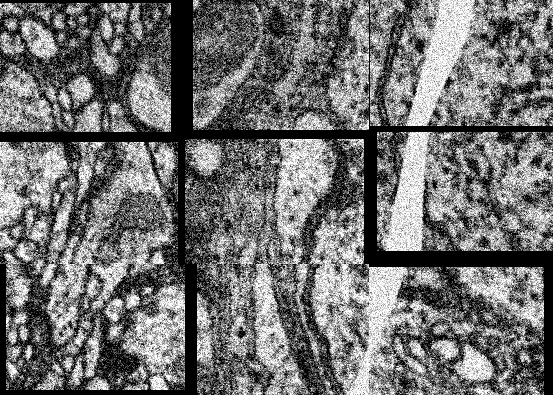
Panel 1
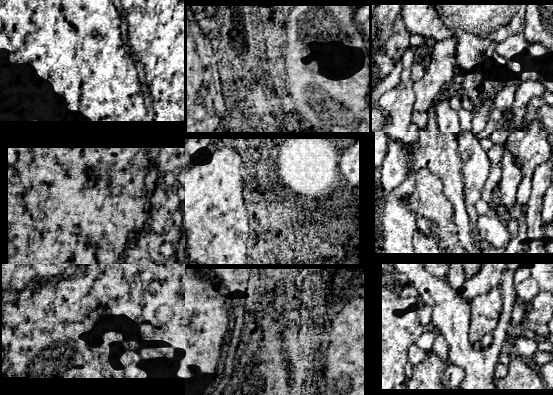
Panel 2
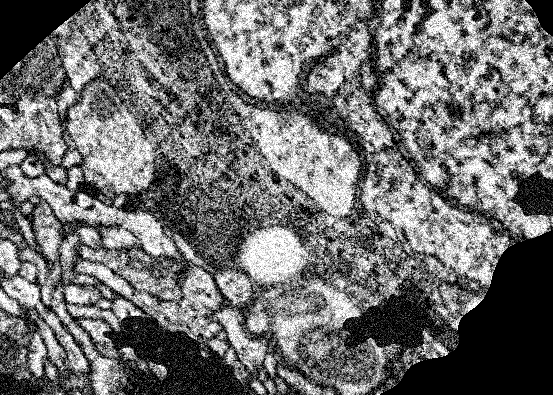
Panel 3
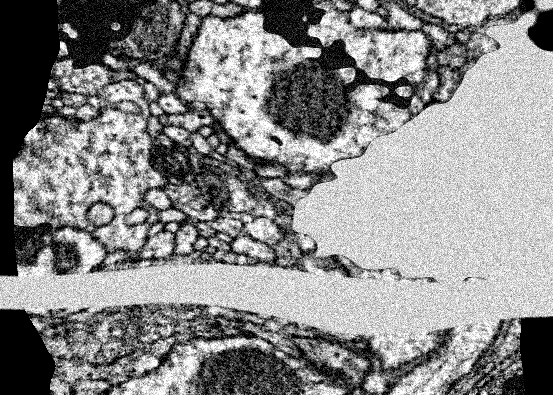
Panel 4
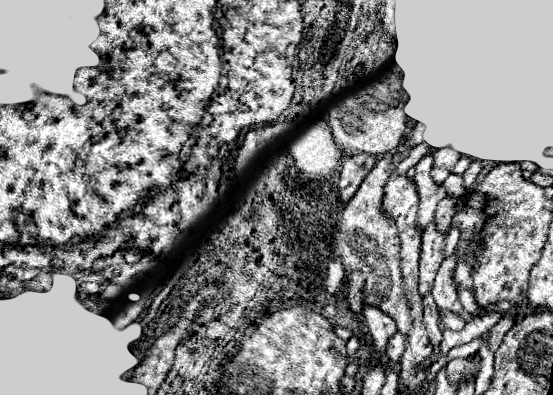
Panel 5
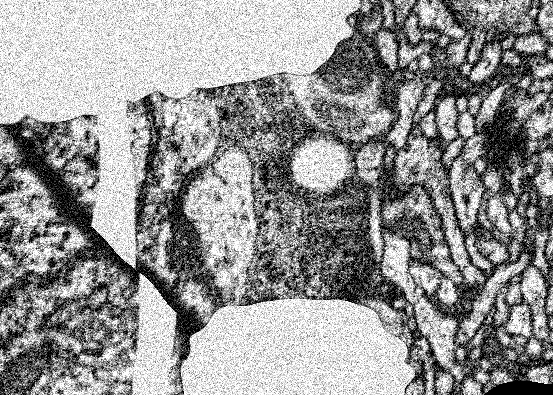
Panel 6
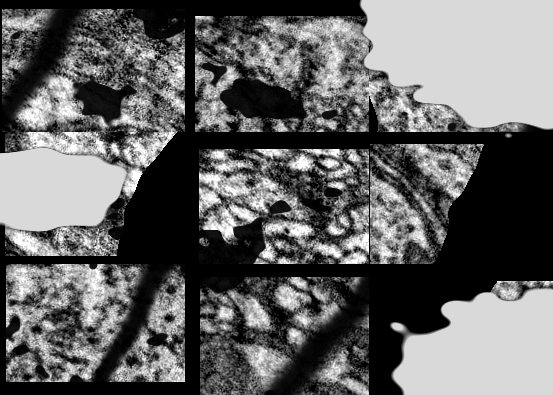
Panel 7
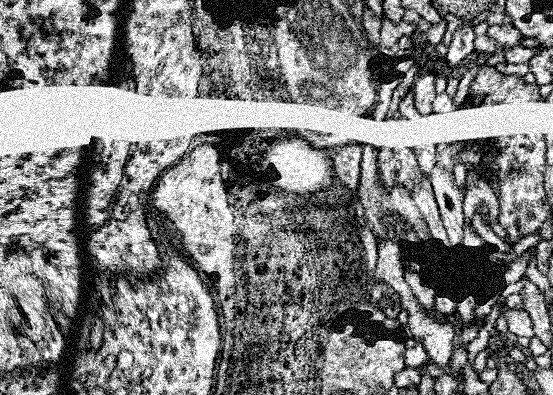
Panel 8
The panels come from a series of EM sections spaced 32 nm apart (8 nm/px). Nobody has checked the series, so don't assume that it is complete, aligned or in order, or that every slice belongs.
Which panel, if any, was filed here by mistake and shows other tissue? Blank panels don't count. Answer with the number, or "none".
4

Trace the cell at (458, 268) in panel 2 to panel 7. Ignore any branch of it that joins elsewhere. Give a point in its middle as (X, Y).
(244, 214)

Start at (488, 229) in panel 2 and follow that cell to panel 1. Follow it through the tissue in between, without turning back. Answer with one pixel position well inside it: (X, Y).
(25, 251)

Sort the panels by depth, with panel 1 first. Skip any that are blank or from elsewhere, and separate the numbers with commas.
1, 7, 5, 8, 6, 3, 2

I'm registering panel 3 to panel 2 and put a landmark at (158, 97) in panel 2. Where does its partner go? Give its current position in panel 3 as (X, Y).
(427, 191)

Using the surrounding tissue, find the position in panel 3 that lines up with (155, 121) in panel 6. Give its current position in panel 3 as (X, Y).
(432, 193)

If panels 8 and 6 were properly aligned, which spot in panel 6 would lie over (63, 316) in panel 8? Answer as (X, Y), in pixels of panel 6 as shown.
(21, 270)

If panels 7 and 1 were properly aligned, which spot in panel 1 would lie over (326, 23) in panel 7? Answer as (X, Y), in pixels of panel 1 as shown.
(324, 271)

